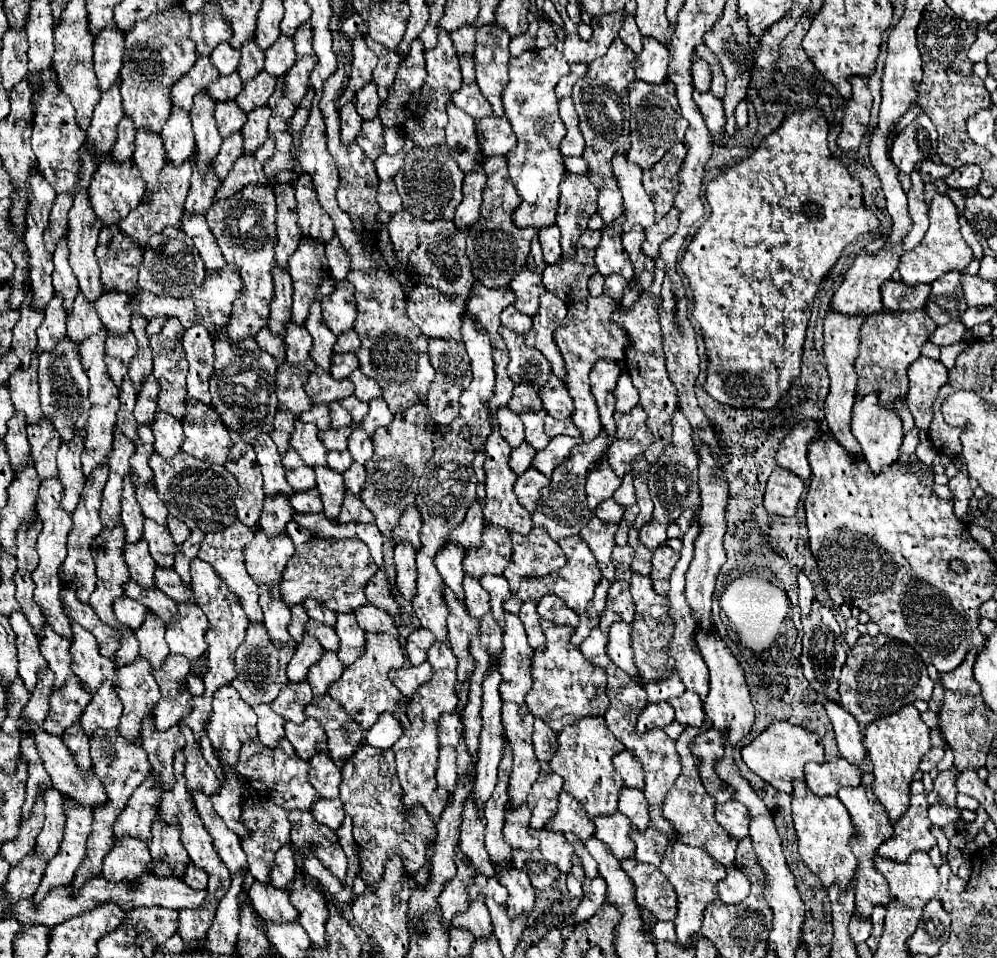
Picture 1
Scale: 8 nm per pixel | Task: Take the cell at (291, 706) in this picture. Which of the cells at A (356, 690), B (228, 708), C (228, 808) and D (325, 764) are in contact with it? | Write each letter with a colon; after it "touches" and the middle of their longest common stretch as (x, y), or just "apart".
A: apart
B: apart
C: apart
D: apart

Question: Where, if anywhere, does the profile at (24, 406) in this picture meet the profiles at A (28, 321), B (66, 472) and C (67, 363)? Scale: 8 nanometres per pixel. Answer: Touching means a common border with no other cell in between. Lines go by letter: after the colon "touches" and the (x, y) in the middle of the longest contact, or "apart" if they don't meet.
A: touches (30, 362)
B: apart
C: touches (38, 386)

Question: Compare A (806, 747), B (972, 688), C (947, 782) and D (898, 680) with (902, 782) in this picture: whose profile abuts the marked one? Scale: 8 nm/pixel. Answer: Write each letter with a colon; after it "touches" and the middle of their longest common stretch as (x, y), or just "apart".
A: apart
B: apart
C: apart
D: touches (888, 715)

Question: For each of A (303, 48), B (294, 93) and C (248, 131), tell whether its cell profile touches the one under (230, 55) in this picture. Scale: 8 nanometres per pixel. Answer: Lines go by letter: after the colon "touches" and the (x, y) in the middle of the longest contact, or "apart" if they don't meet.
A: apart
B: apart
C: apart

